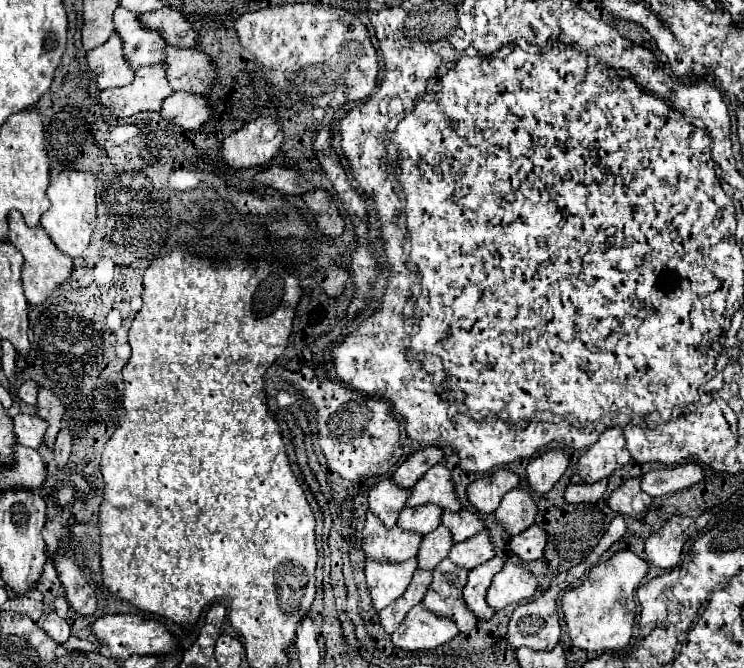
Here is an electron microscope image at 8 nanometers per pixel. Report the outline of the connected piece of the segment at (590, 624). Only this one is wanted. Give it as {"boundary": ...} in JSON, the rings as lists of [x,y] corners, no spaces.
{"boundary":[[[619,550],[609,560],[593,566],[581,586],[565,592],[561,608],[571,644],[587,652],[625,648],[631,640],[631,628],[635,620],[635,590],[645,574],[645,560],[635,556],[631,550]]]}

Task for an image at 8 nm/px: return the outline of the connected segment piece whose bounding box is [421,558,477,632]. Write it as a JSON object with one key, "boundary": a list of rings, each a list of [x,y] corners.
{"boundary":[[[445,558],[433,570],[433,582],[421,600],[425,610],[455,622],[459,632],[469,632],[477,624],[475,614],[463,606],[461,590],[467,582],[467,572],[469,570],[455,566],[449,558]]]}

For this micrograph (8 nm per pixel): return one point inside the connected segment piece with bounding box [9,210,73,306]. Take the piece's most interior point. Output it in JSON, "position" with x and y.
{"position":[45,269]}

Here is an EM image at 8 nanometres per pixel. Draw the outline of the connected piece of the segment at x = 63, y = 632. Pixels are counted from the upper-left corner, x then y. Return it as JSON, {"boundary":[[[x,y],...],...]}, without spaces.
{"boundary":[[[49,612],[47,618],[41,622],[41,628],[55,640],[55,642],[65,642],[71,636],[71,626],[65,618],[57,616],[55,612]]]}

